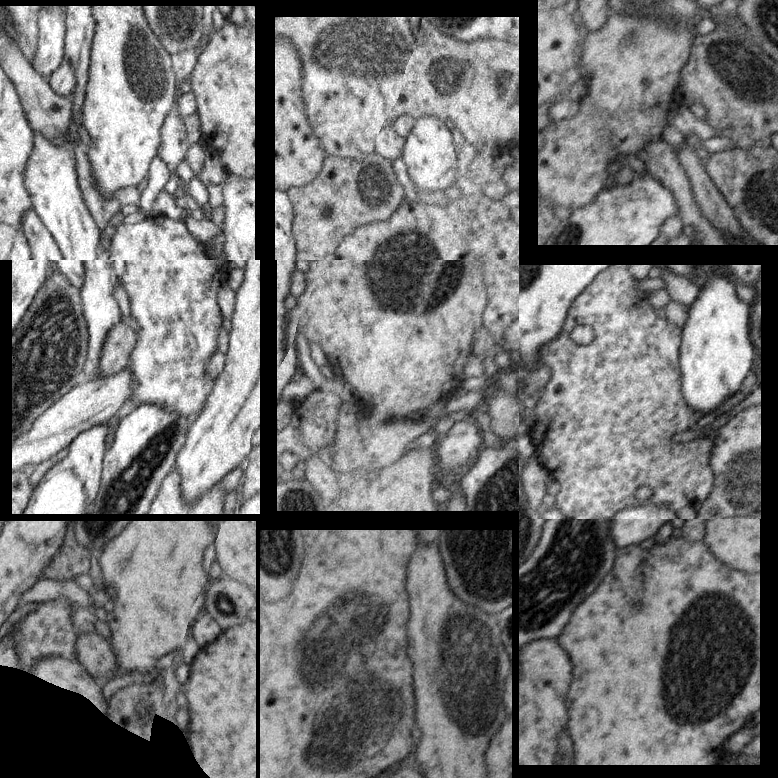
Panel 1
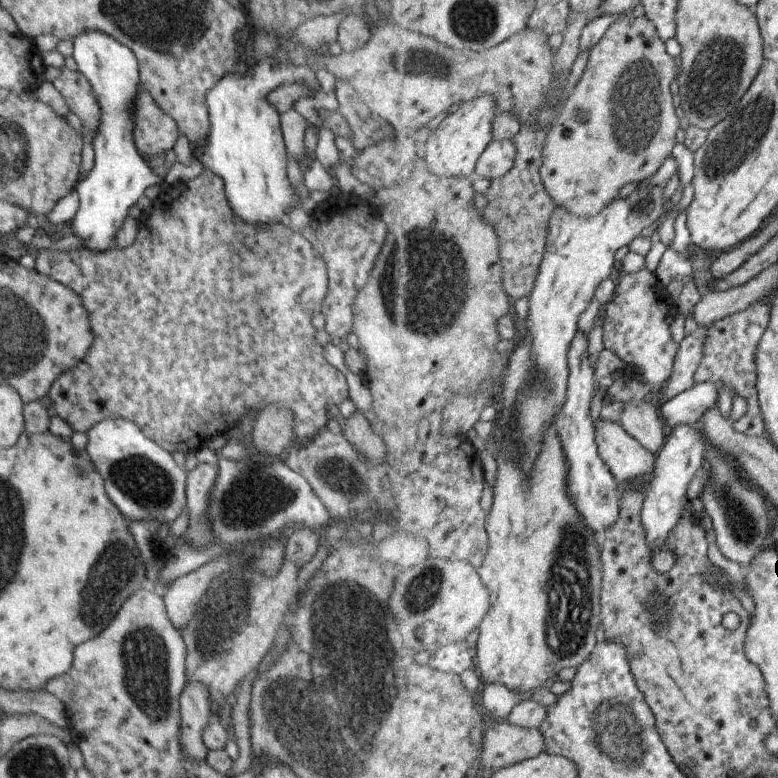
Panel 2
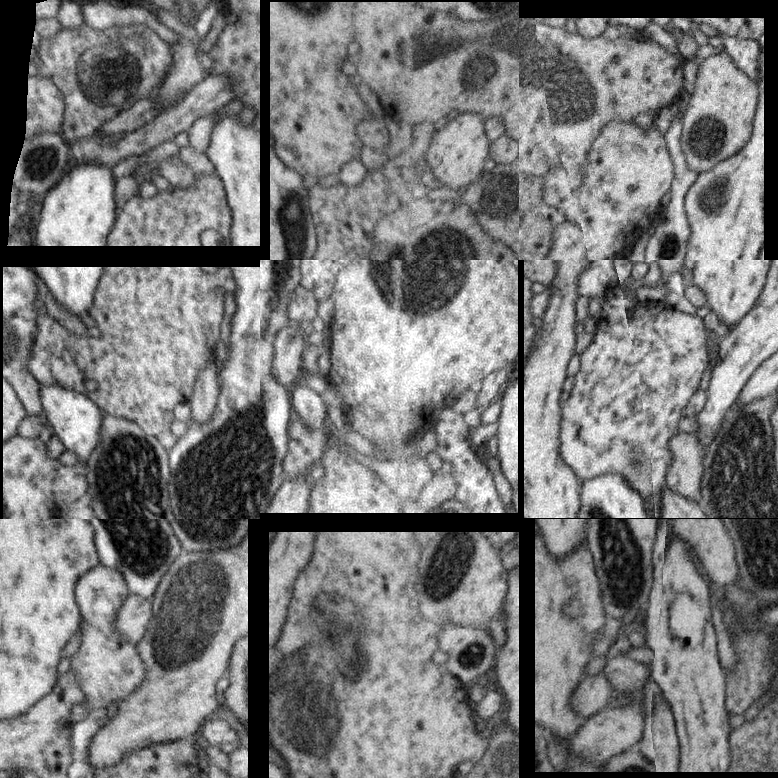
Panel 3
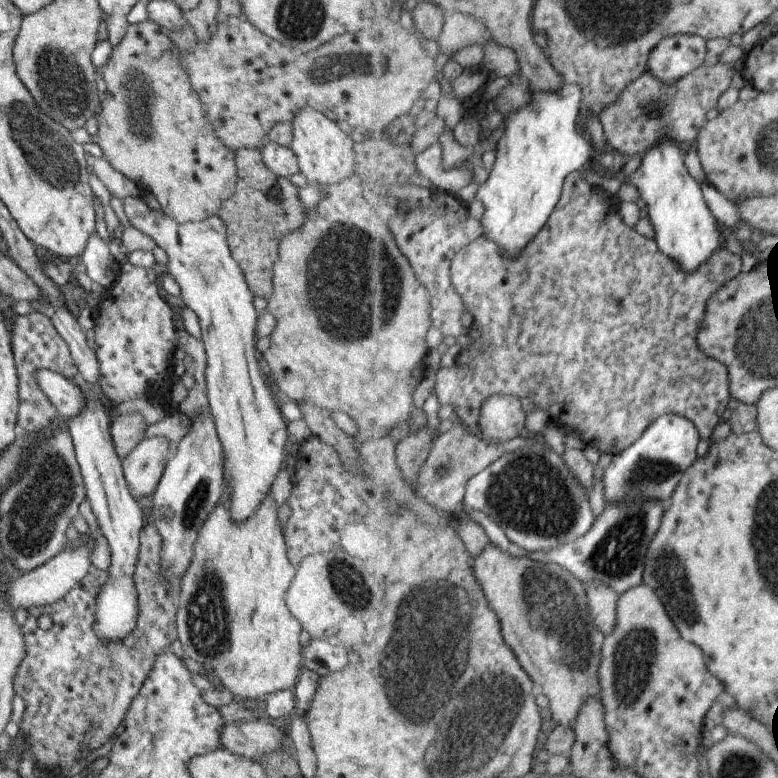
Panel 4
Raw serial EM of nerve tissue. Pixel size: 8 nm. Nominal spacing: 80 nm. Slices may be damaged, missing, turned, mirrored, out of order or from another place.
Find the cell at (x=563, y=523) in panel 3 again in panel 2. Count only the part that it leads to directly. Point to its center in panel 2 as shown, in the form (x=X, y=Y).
(x=581, y=252)

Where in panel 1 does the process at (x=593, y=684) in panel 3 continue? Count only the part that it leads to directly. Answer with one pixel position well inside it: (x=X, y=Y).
(x=95, y=655)

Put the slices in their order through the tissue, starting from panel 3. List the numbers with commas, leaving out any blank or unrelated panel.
3, 1, 4, 2

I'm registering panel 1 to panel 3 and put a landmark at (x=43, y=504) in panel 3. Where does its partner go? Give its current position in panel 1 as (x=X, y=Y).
(x=653, y=602)

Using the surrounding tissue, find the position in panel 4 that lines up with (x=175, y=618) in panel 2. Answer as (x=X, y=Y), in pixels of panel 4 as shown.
(x=602, y=618)

